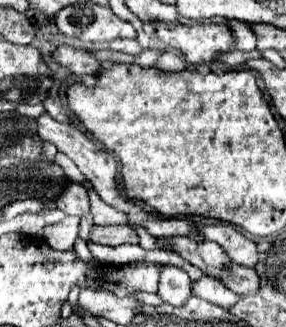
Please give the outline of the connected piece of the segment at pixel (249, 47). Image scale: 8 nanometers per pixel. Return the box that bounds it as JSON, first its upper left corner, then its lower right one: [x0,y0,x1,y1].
[229,21,257,51]

